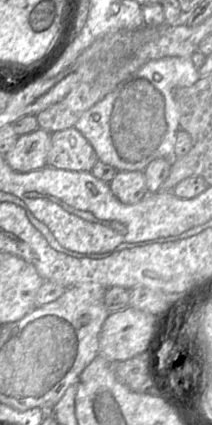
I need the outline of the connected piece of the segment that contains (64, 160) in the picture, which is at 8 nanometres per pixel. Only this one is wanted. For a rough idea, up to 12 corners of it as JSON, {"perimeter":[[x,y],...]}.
{"perimeter":[[74,127],[51,133],[47,165],[89,171],[98,161]]}

